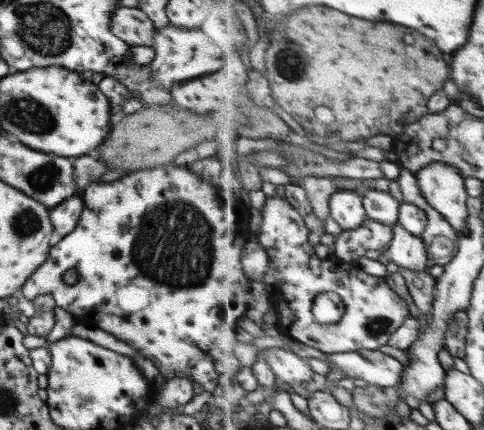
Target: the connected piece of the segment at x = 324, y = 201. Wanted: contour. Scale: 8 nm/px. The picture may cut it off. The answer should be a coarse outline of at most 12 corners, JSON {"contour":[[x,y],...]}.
{"contour":[[306,176],[299,185],[319,219],[330,215],[330,200],[342,188],[337,179]]}

